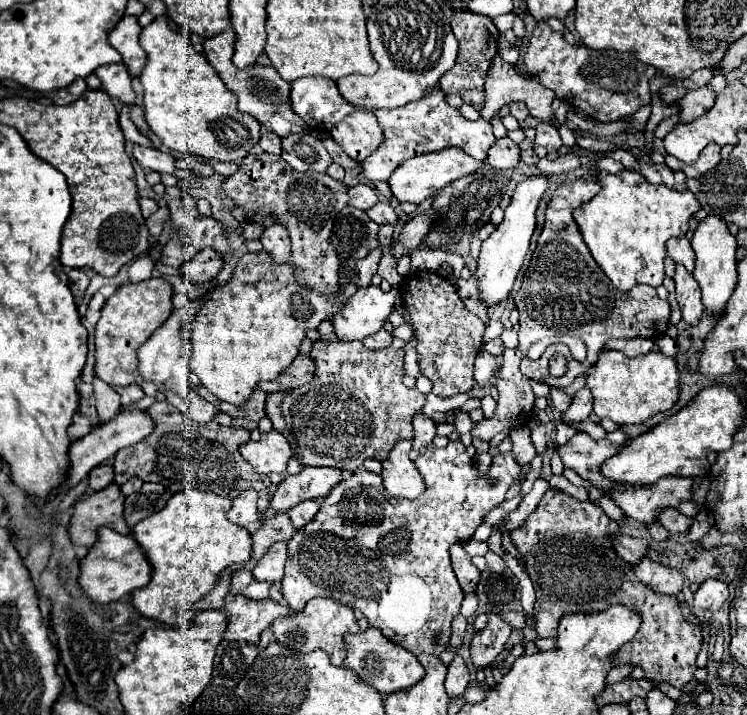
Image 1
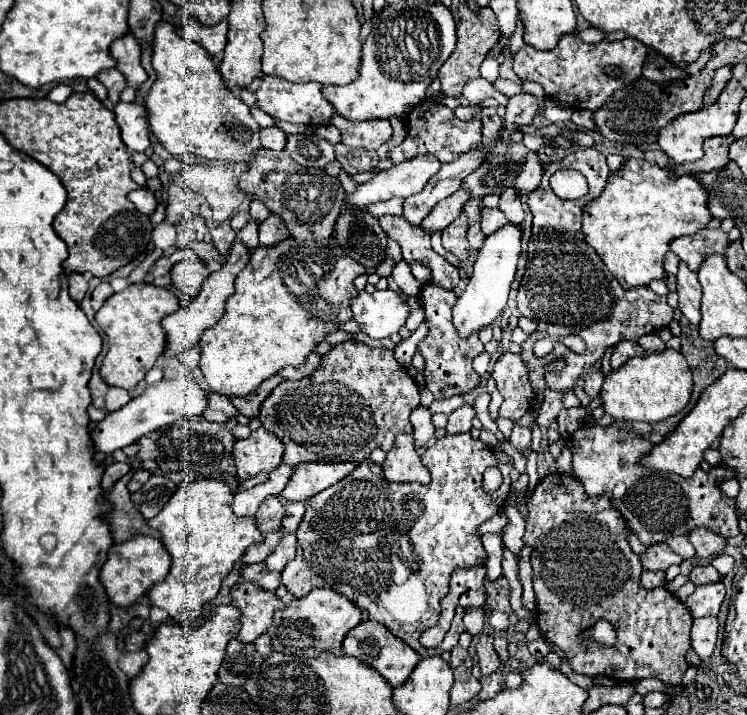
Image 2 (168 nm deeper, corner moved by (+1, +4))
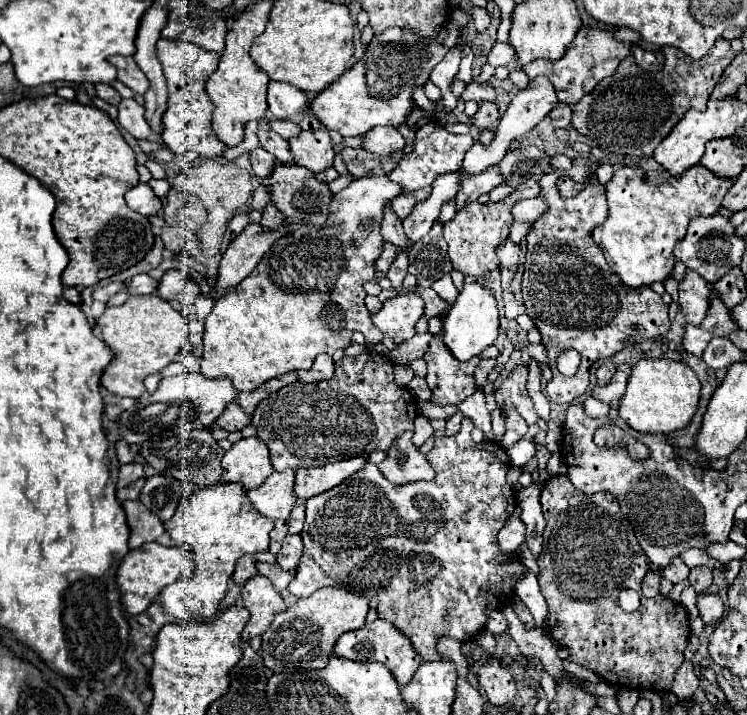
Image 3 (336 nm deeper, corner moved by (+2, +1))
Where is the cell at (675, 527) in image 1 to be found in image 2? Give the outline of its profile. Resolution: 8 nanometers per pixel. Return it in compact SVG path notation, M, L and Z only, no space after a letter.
M699 527L699 531L693 531L689 535L689 541L693 543L695 547L695 555L697 557L703 557L703 559L709 559L713 555L721 555L727 541L721 537L721 535L715 535L713 531L707 531L705 527Z

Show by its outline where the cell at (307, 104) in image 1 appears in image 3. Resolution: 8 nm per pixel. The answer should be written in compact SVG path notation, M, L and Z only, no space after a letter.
M270 80L268 84L268 110L272 116L290 122L302 122L310 116L310 98L304 90L298 90L284 82Z

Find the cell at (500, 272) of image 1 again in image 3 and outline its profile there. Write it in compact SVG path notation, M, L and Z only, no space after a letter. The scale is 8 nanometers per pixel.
M480 282L464 284L464 290L458 294L444 322L444 344L460 362L464 362L480 354L486 346L494 344L496 338L498 338L498 308L494 300L494 290L486 288Z

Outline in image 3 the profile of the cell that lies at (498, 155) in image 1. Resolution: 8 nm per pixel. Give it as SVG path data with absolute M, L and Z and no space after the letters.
M480 102L480 110L476 112L472 124L478 130L486 130L486 128L490 130L490 128L496 126L498 118L500 118L500 112L498 112L498 106L496 104L492 104L492 102Z

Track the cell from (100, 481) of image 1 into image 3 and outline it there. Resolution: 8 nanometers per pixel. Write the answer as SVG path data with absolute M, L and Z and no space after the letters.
M138 462L124 464L124 466L120 466L120 474L118 474L118 484L116 484L116 486L118 486L118 488L124 488L124 486L136 482L136 480L142 478L142 476L144 476L142 464L138 464Z

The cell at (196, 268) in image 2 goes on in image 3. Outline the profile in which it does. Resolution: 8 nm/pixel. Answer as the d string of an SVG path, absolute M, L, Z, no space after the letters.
M172 268L166 270L160 284L158 284L158 296L162 296L168 302L180 302L182 306L194 304L194 300L200 296L200 288L194 282L194 278L186 276L182 270Z

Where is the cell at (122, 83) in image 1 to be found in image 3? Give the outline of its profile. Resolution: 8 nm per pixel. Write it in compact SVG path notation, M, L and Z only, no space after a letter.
M98 82L96 84L96 94L102 98L102 100L106 100L108 104L114 104L114 106L118 106L120 104L120 94L112 88L112 84L104 84L104 82Z

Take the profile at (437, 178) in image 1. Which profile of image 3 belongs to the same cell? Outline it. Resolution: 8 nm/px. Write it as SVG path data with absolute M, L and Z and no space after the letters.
M364 176L364 178L356 178L350 182L350 186L346 186L342 192L338 192L332 202L330 202L330 214L328 214L328 220L326 220L326 226L324 228L312 228L312 226L300 226L292 232L292 242L290 242L290 234L288 236L282 236L278 238L272 248L264 254L264 258L260 260L260 264L256 266L256 270L252 270L250 276L246 276L232 292L228 292L224 298L220 298L216 304L214 304L214 310L206 316L206 326L204 328L204 354L202 354L202 362L200 362L200 370L206 378L230 378L234 382L234 388L238 392L252 392L256 388L260 388L266 380L270 378L276 378L280 374L286 374L286 372L292 372L292 370L300 370L300 368L310 368L314 358L320 354L320 352L326 352L326 354L332 354L334 350L338 348L348 348L350 346L350 336L354 330L360 330L364 336L366 336L366 342L374 344L374 342L382 342L382 334L374 328L372 320L368 318L368 310L366 310L366 304L364 304L364 282L370 282L374 276L376 276L376 270L374 270L374 260L378 258L380 250L382 250L382 236L380 236L380 222L382 222L382 214L384 214L384 206L386 202L390 202L392 198L396 198L398 194L402 194L402 186L398 186L396 182L392 182L388 176Z

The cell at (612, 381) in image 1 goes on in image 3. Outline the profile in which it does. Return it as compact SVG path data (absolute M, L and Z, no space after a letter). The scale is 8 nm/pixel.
M642 358L628 378L626 392L618 406L618 416L636 432L644 434L672 434L684 428L698 408L700 382L696 374L678 360Z

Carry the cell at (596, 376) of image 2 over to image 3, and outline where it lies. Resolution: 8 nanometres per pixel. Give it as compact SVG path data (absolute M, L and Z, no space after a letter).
M604 362L604 364L596 370L596 384L598 384L598 386L606 386L606 384L610 382L610 378L612 378L614 372L616 372L614 362Z

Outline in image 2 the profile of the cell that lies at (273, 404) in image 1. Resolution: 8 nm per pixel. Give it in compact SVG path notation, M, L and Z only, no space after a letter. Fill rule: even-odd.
M349 341L341 343L335 349L331 349L317 371L313 371L307 379L301 381L283 381L273 389L273 393L263 401L259 419L263 423L263 429L277 435L277 439L283 443L283 463L295 467L305 461L355 461L361 463L369 459L369 453L373 449L389 451L393 447L397 433L411 433L411 411L419 407L419 387L409 377L407 369L397 363L393 357L393 351L387 349L371 349L365 343ZM395 381L395 391L393 385ZM317 423L317 425L315 425ZM335 425L335 427L333 427ZM279 429L311 429L311 431L281 431Z

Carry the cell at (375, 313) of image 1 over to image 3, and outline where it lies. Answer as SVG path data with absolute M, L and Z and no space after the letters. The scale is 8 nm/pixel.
M398 294L382 304L382 308L370 314L374 326L382 332L388 350L394 348L394 338L408 340L414 336L414 324L424 314L424 302L414 294Z

